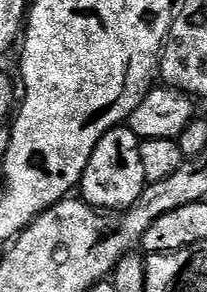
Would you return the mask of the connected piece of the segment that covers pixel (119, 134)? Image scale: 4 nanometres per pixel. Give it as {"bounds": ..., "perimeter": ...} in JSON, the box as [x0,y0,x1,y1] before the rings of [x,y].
{"bounds":[79,127,147,211],"perimeter":[[[127,127],[107,131],[107,135],[99,139],[81,176],[79,193],[86,203],[94,209],[106,211],[124,211],[137,204],[147,184],[143,175],[143,159],[139,159],[141,142],[141,138]]]}

